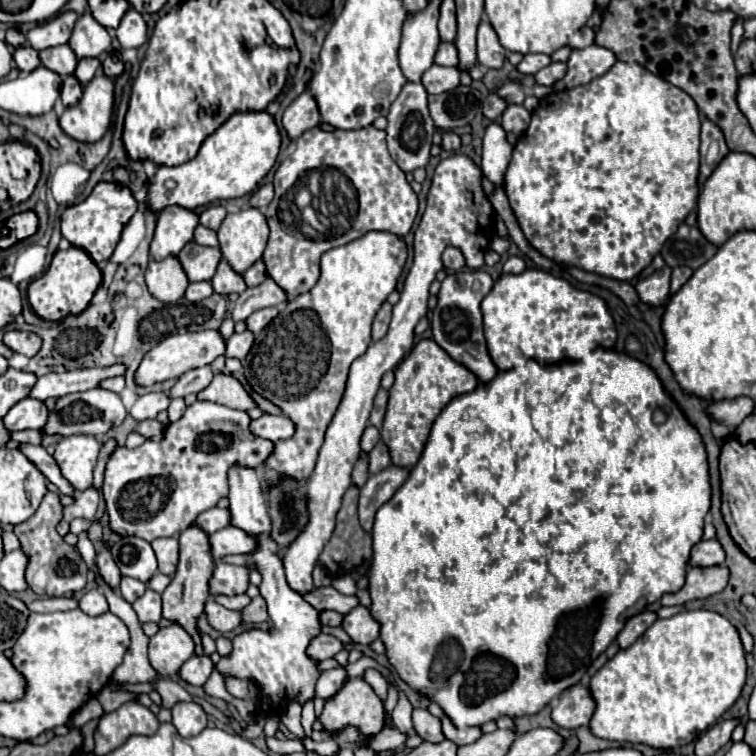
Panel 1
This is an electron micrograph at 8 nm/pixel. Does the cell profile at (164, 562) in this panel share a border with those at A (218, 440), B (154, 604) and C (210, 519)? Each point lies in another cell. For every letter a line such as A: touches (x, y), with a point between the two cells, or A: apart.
A: touches (163, 537)
B: apart
C: apart

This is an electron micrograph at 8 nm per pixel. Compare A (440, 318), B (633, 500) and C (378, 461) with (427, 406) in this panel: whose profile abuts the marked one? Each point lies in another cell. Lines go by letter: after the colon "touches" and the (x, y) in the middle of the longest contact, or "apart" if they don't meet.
A: touches (453, 358)
B: touches (436, 418)
C: touches (387, 450)

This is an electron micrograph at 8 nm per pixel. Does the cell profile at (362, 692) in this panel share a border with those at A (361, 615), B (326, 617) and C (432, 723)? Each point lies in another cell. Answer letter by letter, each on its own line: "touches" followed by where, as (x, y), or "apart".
A: apart
B: apart
C: apart

